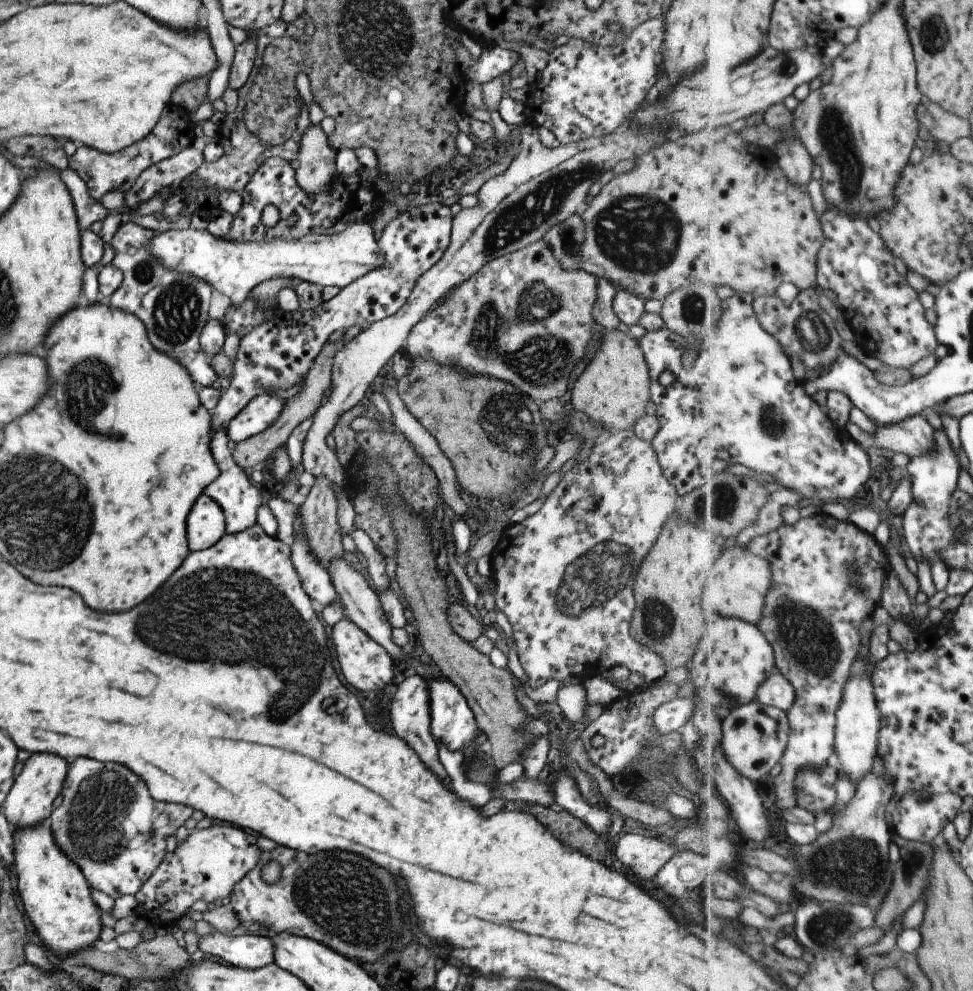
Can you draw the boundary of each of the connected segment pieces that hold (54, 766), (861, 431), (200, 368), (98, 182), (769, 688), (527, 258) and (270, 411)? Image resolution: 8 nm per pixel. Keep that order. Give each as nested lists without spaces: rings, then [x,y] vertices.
[[[30,753],[29,758],[24,760],[21,771],[14,778],[11,788],[2,802],[1,811],[7,822],[12,824],[14,828],[31,828],[46,820],[51,814],[55,796],[63,788],[67,765],[63,758],[53,756],[53,754]]]
[[[921,414],[901,420],[894,424],[875,425],[875,434],[871,434],[864,426],[852,420],[846,424],[851,436],[865,448],[886,448],[894,453],[907,454],[911,459],[915,456],[929,454],[933,450],[935,428]]]
[[[159,219],[127,221],[117,227],[110,242],[113,250],[110,264],[119,268],[122,281],[106,302],[109,308],[119,308],[137,316],[145,325],[147,338],[155,350],[171,356],[177,364],[181,364],[193,382],[203,387],[211,387],[220,377],[211,368],[207,356],[201,350],[198,336],[208,320],[207,309],[213,288],[197,280],[195,276],[163,268],[159,260],[147,252],[149,240],[161,227],[163,221]]]
[[[167,103],[163,108],[163,112],[158,116],[155,126],[151,128],[151,132],[145,138],[141,138],[131,146],[123,148],[123,150],[107,154],[98,150],[89,148],[88,146],[78,144],[75,152],[67,157],[67,167],[79,175],[79,178],[85,182],[87,192],[91,198],[97,200],[105,194],[105,192],[125,192],[135,179],[145,168],[157,164],[159,161],[169,158],[174,154],[179,154],[179,136],[187,132],[187,120],[182,111],[171,103]]]
[[[774,672],[763,684],[757,693],[757,700],[769,706],[777,706],[789,712],[797,698],[795,687],[781,672]]]
[[[543,241],[532,242],[515,252],[505,254],[490,260],[481,268],[478,268],[467,280],[453,287],[451,292],[445,296],[443,304],[436,304],[429,309],[424,317],[413,325],[407,335],[407,344],[402,352],[409,360],[417,358],[417,360],[435,360],[439,366],[451,366],[457,372],[465,372],[471,376],[491,376],[493,379],[503,380],[507,384],[511,384],[513,388],[517,388],[521,394],[529,396],[537,405],[551,398],[561,398],[561,395],[567,388],[567,378],[574,364],[583,356],[587,344],[589,344],[590,334],[595,330],[595,321],[593,320],[592,310],[593,302],[597,294],[597,277],[582,270],[563,270],[561,264],[553,258],[550,248]]]
[[[274,395],[255,396],[229,421],[228,438],[236,443],[265,430],[277,420],[284,402]]]

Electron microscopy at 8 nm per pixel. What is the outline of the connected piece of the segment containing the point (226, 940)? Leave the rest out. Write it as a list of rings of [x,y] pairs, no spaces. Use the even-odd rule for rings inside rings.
[[[234,932],[199,936],[199,950],[224,964],[245,969],[257,969],[273,963],[273,942],[269,934]]]

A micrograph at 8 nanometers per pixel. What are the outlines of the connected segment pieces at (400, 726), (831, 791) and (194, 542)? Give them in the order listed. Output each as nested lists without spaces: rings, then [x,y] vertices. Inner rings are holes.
[[[413,675],[404,678],[398,685],[395,686],[395,693],[390,698],[385,719],[390,722],[391,728],[395,735],[401,740],[405,740],[405,744],[409,744],[409,748],[413,752],[417,752],[419,758],[423,758],[423,764],[429,764],[429,768],[439,774],[439,778],[443,780],[443,784],[449,786],[449,780],[439,764],[437,749],[438,746],[430,733],[430,718],[429,718],[429,688],[419,675]]]
[[[827,764],[823,768],[805,768],[801,770],[800,775],[797,776],[797,807],[816,814],[821,810],[831,811],[831,809],[837,804],[837,780],[839,770],[831,767]]]
[[[201,493],[186,516],[185,534],[189,550],[209,548],[225,533],[221,508],[209,496]]]

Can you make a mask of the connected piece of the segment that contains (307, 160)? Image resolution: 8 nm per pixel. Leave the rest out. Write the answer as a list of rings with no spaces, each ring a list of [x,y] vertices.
[[[309,124],[299,140],[297,168],[294,177],[301,191],[309,194],[323,192],[335,178],[335,151],[329,148],[327,136],[319,125]]]

